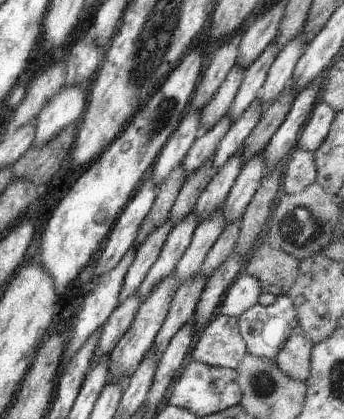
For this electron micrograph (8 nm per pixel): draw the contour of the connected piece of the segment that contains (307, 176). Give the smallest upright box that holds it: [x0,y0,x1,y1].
[282,147,317,194]

